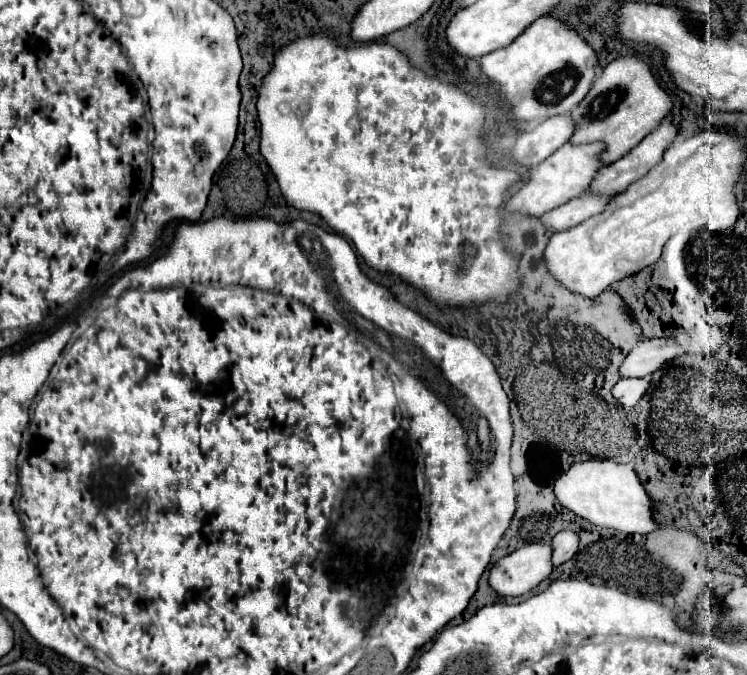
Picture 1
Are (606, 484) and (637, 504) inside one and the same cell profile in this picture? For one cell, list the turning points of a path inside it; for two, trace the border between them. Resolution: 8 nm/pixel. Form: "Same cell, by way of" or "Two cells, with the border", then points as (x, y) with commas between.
Same cell, by way of (624, 488)

